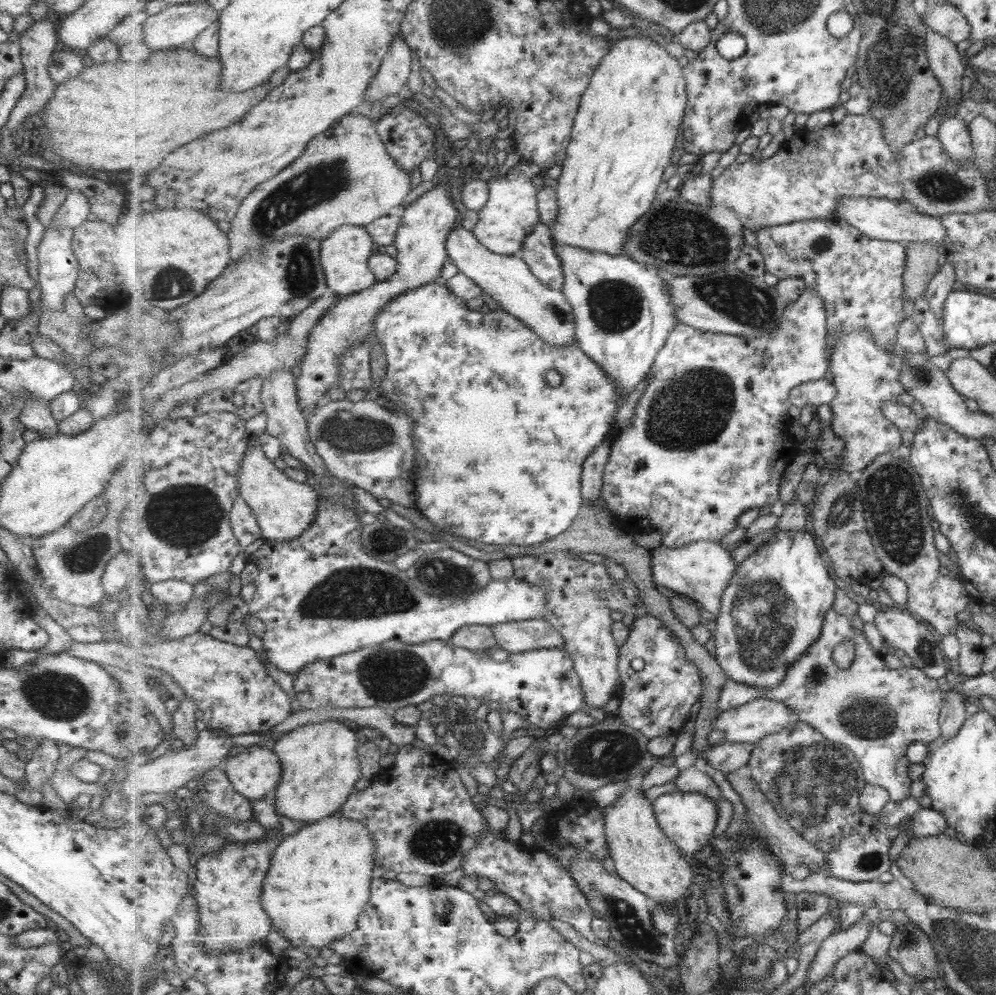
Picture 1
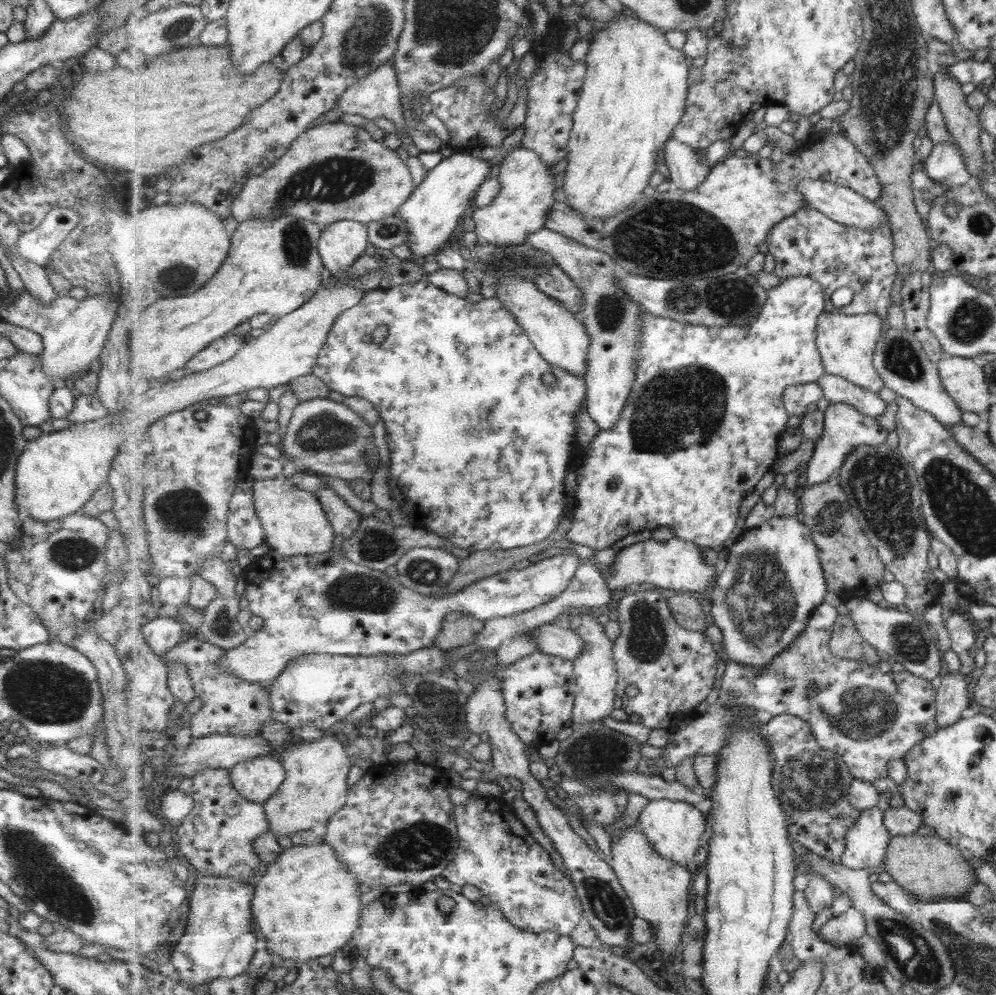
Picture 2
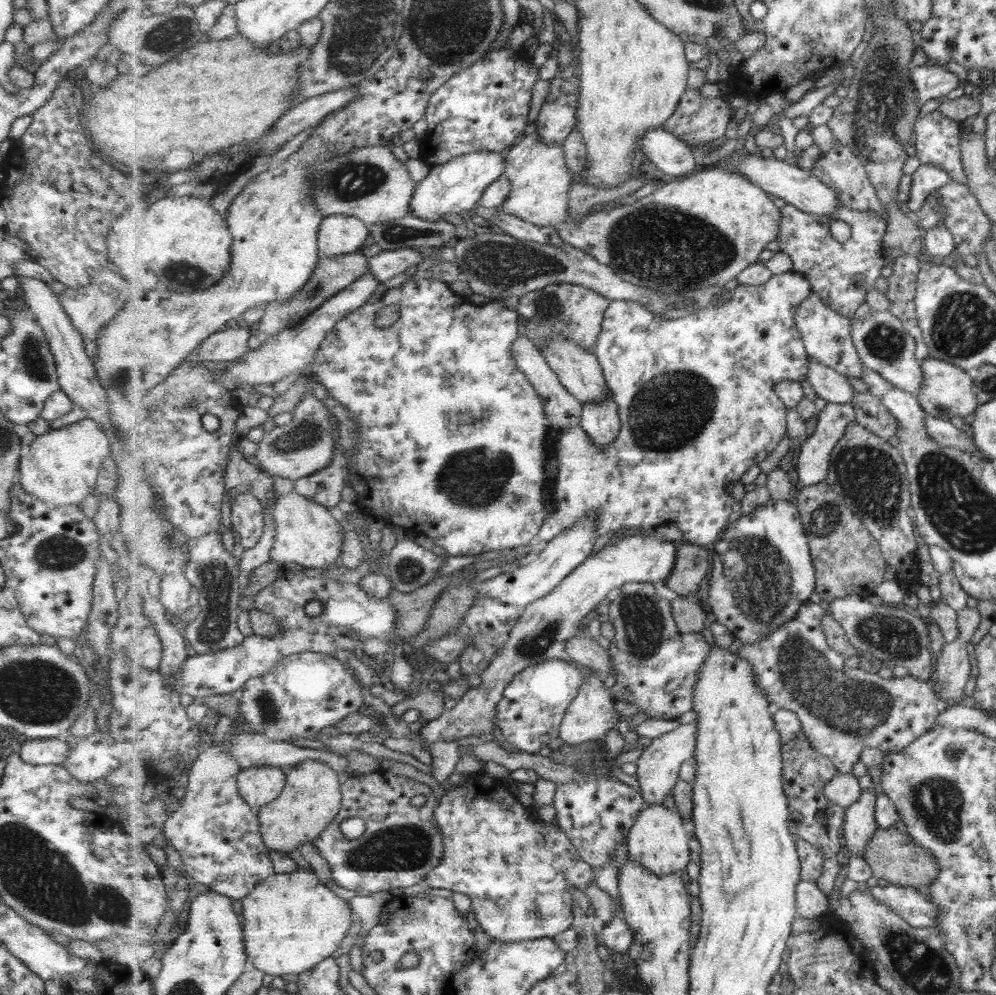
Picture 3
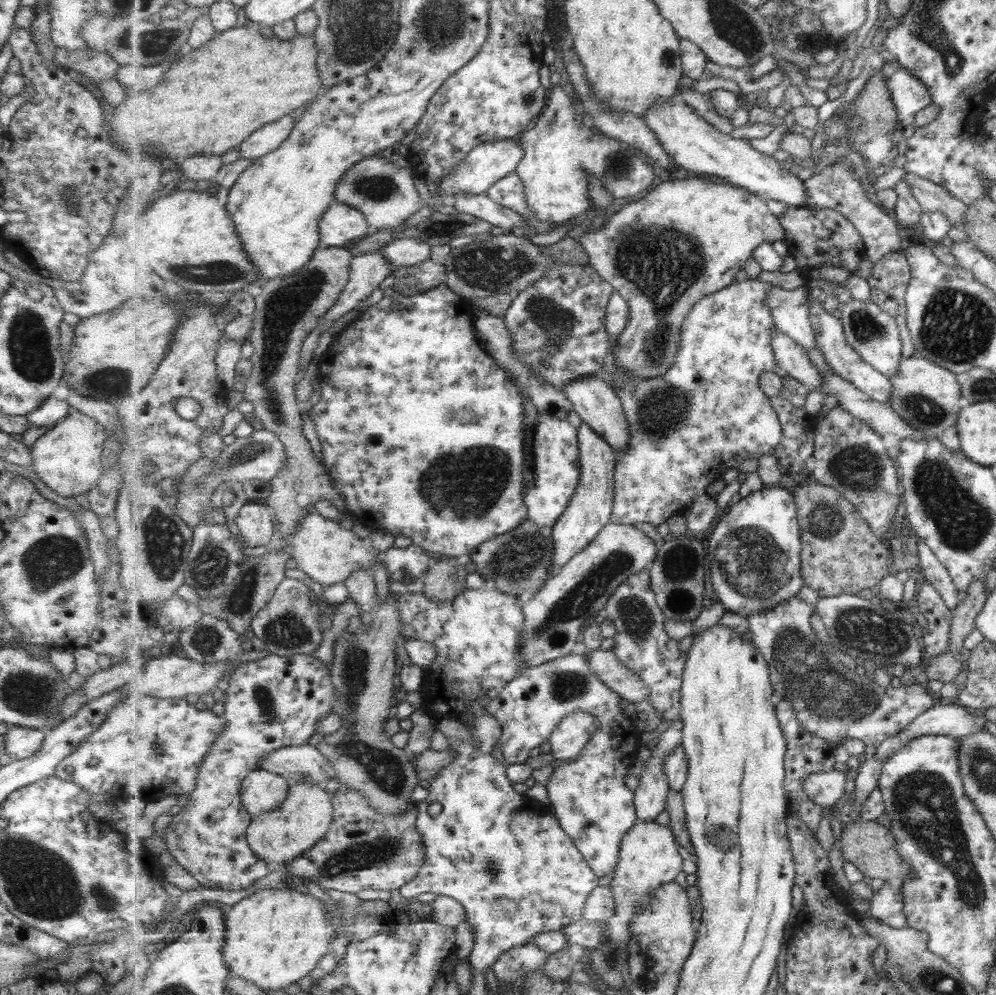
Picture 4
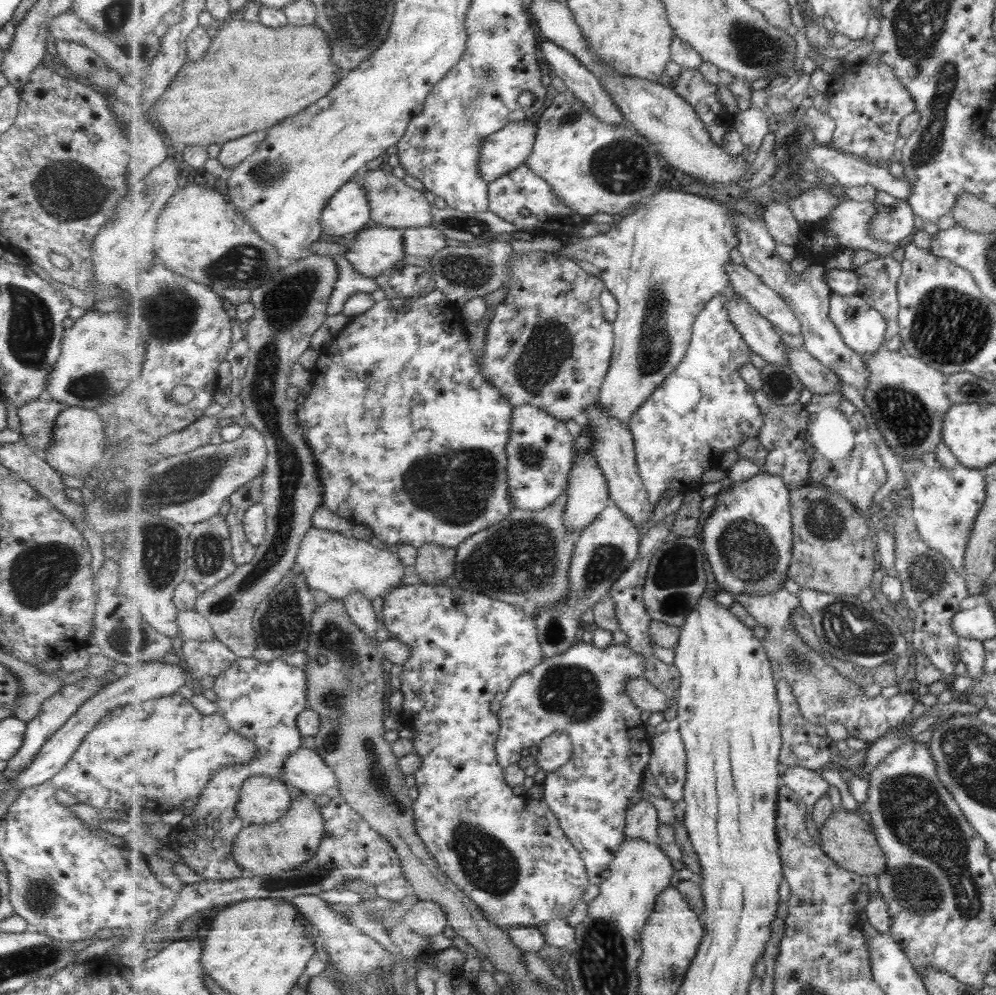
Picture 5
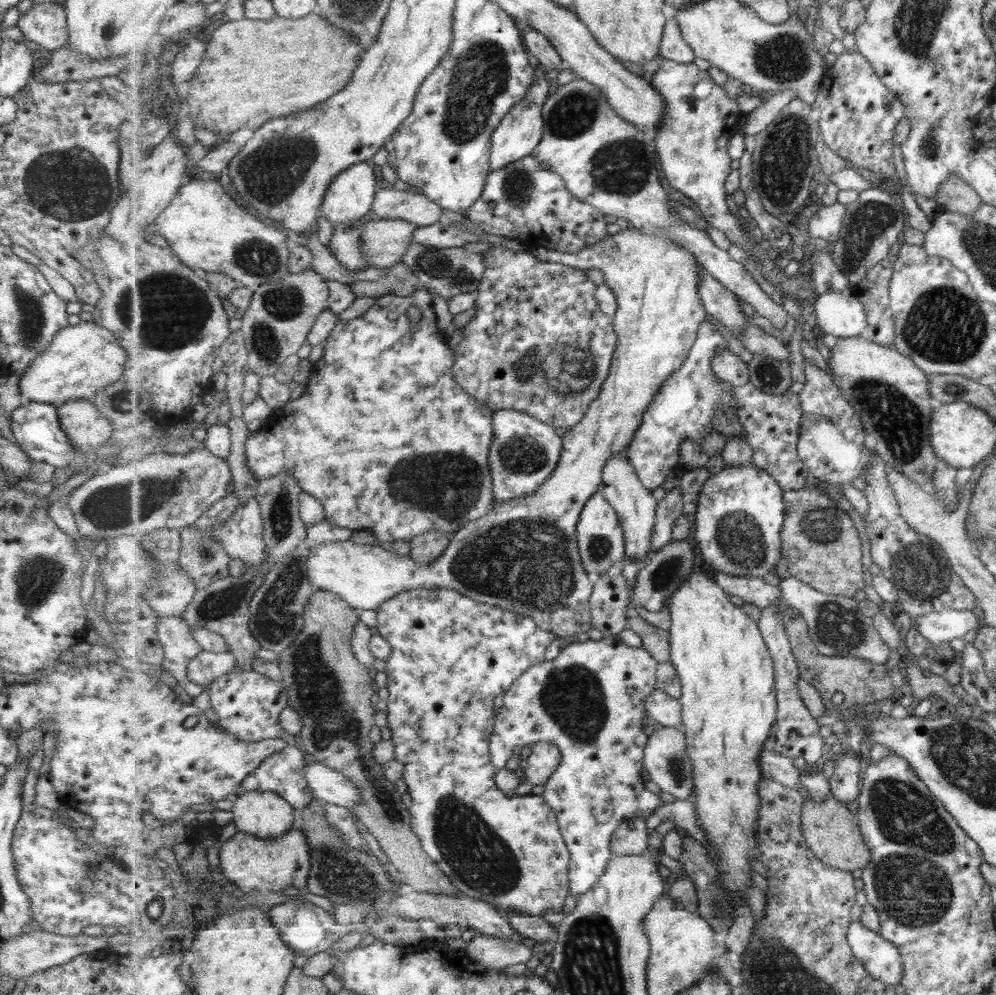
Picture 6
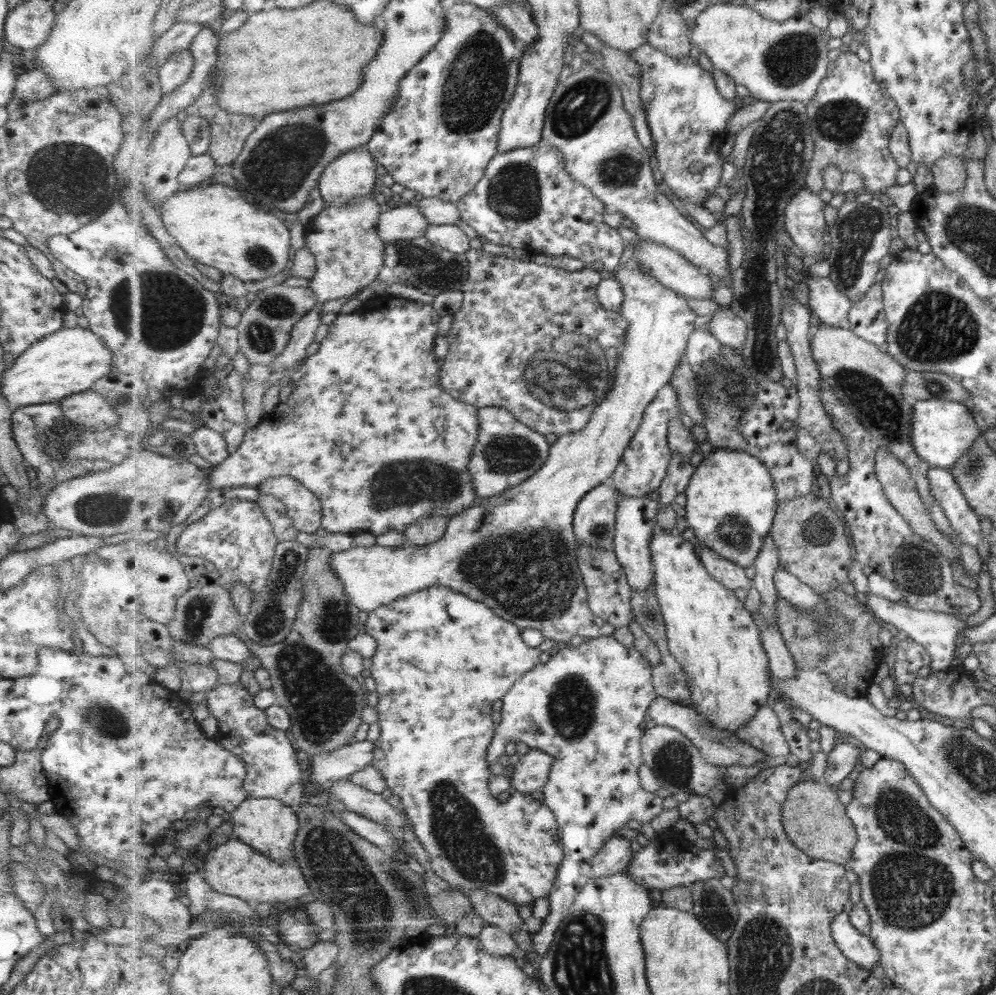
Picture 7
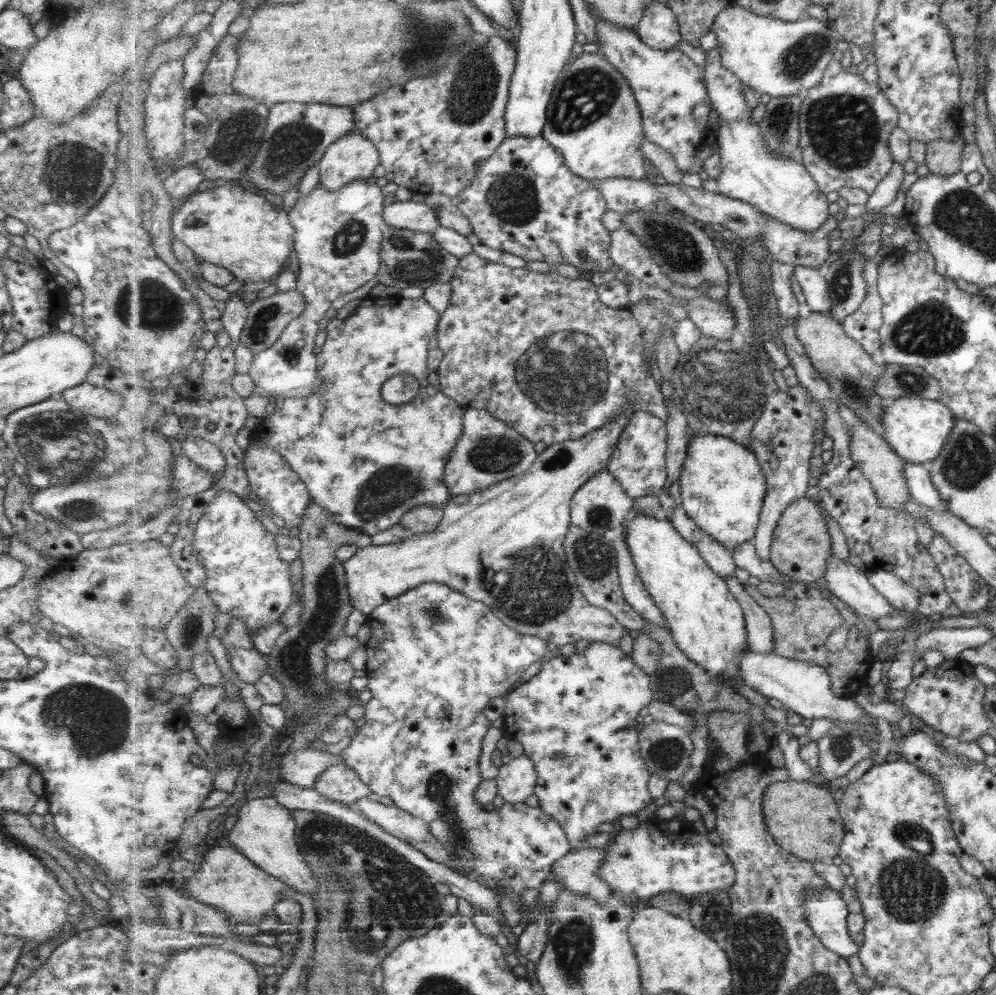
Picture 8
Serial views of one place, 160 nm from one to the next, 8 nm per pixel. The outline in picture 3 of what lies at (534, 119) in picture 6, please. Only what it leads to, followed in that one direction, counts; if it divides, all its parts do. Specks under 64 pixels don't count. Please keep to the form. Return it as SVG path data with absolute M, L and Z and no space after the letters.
M480 150L474 153L463 154L460 157L452 158L449 162L432 167L431 172L425 180L416 183L416 191L412 200L412 212L422 216L428 221L443 221L443 214L455 212L462 215L467 210L473 210L479 204L483 193L503 174L506 174L505 154Z

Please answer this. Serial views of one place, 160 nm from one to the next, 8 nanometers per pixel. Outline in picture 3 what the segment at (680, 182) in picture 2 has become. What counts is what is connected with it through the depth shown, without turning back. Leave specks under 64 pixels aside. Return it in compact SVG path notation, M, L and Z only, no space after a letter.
M662 126L642 134L640 150L658 170L678 179L690 176L700 169L691 145Z

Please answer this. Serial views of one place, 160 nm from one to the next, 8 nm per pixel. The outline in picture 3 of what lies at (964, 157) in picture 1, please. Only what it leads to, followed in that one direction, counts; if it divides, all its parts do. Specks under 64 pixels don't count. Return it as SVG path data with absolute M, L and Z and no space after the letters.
M923 164L913 174L911 185L911 198L906 202L906 210L919 212L921 205L929 193L933 190L951 182L949 175L940 166Z

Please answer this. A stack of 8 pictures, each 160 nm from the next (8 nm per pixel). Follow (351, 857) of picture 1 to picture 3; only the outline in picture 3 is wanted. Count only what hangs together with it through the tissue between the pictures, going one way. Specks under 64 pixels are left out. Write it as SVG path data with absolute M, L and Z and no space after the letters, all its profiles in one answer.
M301 867L289 874L276 872L272 877L261 881L241 901L245 946L249 954L250 967L263 970L265 974L273 977L283 974L299 975L315 968L339 948L355 920L350 902L345 902L331 888L320 883L312 870L305 871Z

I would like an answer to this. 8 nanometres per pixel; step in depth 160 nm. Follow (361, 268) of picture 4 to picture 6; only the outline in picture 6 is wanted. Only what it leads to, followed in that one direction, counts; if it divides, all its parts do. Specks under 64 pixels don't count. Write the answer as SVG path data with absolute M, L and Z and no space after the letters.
M379 219L364 223L361 246L369 267L381 270L401 262L414 242L417 226L403 219Z

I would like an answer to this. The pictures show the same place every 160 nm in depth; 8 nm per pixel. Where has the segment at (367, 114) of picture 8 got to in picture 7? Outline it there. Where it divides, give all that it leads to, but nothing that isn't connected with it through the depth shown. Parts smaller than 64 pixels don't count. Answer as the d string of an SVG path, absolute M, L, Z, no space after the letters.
M455 3L448 9L447 19L448 24L444 37L423 58L419 65L413 67L411 72L404 76L404 80L400 82L400 93L396 98L396 105L393 105L388 114L385 114L380 120L379 129L376 130L375 136L365 148L372 153L378 164L381 164L387 170L395 183L401 184L404 188L420 192L423 197L437 197L445 200L445 202L457 204L468 192L476 188L477 184L485 176L492 158L500 151L502 118L505 109L508 108L513 95L516 93L516 86L520 81L521 61L524 58L524 51L519 46L515 46L515 38L496 20L495 15L491 14L488 9L481 9L471 3Z

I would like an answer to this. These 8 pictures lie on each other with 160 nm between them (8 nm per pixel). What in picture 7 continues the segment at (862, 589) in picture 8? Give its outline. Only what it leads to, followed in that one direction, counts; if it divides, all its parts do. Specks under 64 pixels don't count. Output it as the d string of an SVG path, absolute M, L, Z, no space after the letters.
M867 592L863 596L870 611L881 621L892 624L897 629L904 631L909 640L919 643L930 658L929 668L931 671L938 671L949 667L953 654L953 640L961 628L961 619L955 619L951 614L944 612L931 612L930 610L917 610L905 602L896 603L874 592Z

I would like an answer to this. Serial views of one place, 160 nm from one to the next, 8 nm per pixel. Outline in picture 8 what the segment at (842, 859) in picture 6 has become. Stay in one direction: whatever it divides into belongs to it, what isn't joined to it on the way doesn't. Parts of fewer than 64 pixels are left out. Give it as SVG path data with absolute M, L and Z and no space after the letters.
M775 782L764 796L764 815L768 830L785 851L807 861L828 861L839 856L846 833L839 802L833 798L832 786L817 783Z

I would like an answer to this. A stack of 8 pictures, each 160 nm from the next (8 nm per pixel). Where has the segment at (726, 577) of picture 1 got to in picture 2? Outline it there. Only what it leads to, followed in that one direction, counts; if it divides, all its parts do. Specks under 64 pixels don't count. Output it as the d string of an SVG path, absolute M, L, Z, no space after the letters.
M653 538L634 543L617 552L612 570L604 579L616 593L622 593L627 586L646 585L658 590L685 590L705 592L715 576L715 567L704 560L705 548L696 542L672 538L659 542Z

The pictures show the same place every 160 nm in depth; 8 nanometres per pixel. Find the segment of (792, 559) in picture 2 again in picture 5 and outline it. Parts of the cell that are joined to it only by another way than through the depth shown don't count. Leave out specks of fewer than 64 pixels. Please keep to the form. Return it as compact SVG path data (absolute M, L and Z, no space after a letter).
M759 473L747 482L733 482L716 496L700 537L716 582L733 595L762 595L783 589L793 558L792 501L780 476Z

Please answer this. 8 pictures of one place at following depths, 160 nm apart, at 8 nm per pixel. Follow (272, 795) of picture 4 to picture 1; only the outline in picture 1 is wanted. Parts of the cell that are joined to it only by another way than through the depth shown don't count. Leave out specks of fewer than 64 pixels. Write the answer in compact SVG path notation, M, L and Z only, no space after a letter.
M265 744L228 758L222 767L233 787L252 801L275 793L282 780L279 756Z

